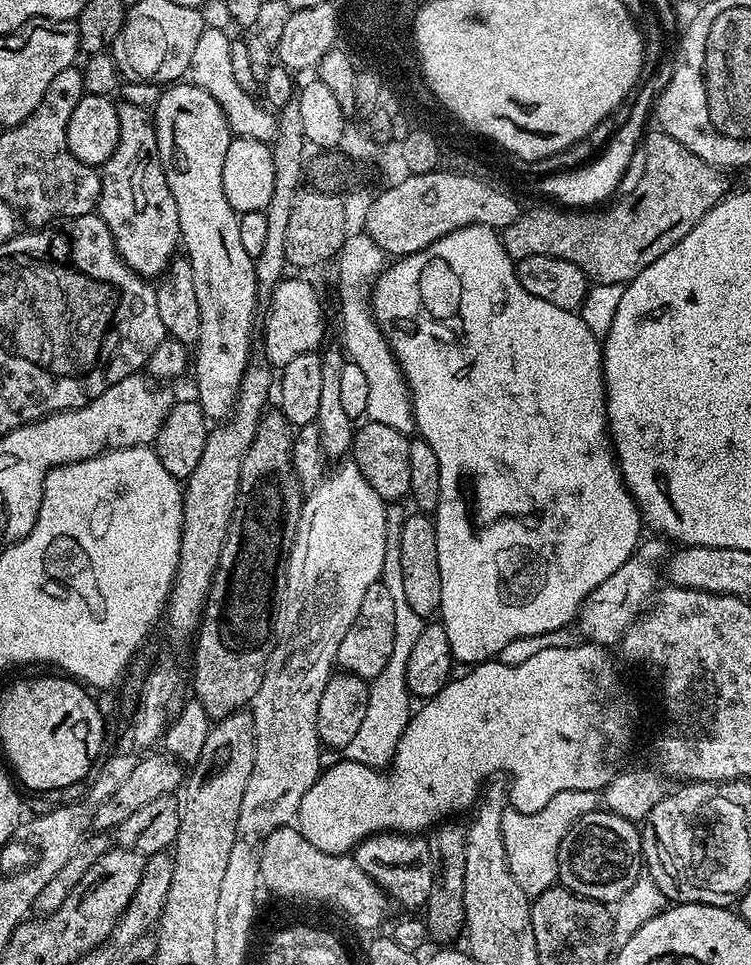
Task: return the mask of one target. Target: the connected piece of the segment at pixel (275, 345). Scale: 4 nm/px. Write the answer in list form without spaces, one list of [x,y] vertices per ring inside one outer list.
[[[291,278],[281,280],[272,291],[270,307],[272,309],[268,312],[268,321],[264,324],[264,344],[268,347],[268,356],[273,360],[273,365],[288,364],[290,358],[303,352],[317,351],[325,343],[324,308],[320,305],[320,296],[310,281]]]

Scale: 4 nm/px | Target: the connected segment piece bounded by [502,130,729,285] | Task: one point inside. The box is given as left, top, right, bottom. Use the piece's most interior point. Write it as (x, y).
(667, 189)

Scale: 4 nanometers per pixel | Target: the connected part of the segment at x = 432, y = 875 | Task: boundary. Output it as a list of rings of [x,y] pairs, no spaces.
[[[381,832],[375,836],[367,836],[361,844],[356,845],[354,859],[358,866],[362,866],[367,876],[380,885],[395,903],[397,900],[404,908],[423,909],[438,875],[433,845],[429,841],[427,844],[424,838],[420,834],[402,832]]]

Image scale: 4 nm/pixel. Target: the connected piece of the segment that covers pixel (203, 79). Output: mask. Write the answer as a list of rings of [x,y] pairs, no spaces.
[[[205,27],[204,32],[198,38],[198,46],[194,46],[194,58],[190,58],[188,72],[191,83],[206,90],[206,94],[210,94],[214,102],[218,102],[229,128],[236,136],[249,136],[271,145],[278,135],[276,120],[267,112],[269,109],[259,99],[256,101],[252,97],[253,93],[249,89],[238,86],[238,80],[234,78],[234,68],[230,63],[230,50],[234,40],[228,35],[229,33],[225,30]]]

